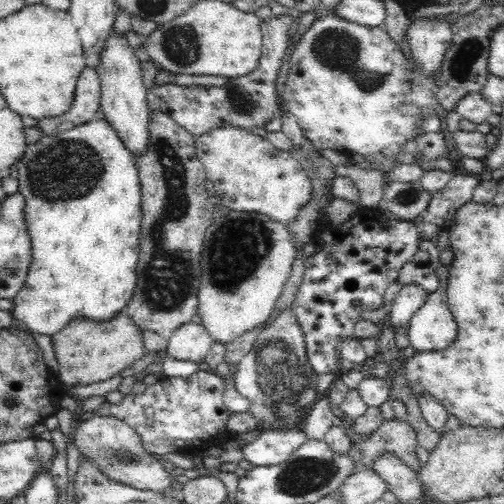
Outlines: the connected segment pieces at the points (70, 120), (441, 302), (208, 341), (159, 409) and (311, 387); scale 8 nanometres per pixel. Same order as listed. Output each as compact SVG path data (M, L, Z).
M87 66L80 74L72 106L60 116L40 119L37 127L43 136L58 133L91 121L101 107L101 84L95 68Z
M446 268L438 271L440 288L431 292L426 303L417 311L408 325L410 346L418 354L442 352L458 338L458 323L450 311L447 298Z
M190 322L170 336L167 352L172 359L203 361L213 342L203 325Z
M205 367L188 377L162 376L156 383L146 385L141 394L130 392L124 395L119 404L104 402L96 411L99 416L114 416L132 427L138 433L140 445L148 454L159 457L168 452L177 452L184 456L190 456L198 452L204 453L209 447L218 446L222 449L235 445L237 434L228 429L231 415L224 401L224 393L228 381L224 380L215 370Z
M291 310L282 312L274 324L266 327L258 334L253 350L242 357L238 362L238 370L232 375L236 390L246 396L252 403L250 414L258 419L258 424L266 424L268 429L297 429L304 423L303 409L311 409L314 402L322 397L317 392L317 374L312 371L308 363L305 350L305 341L302 330L295 320L295 315Z

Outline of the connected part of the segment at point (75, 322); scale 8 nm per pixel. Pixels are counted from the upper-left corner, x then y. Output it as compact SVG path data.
M123 311L108 321L74 318L52 340L59 362L58 379L65 385L89 385L108 380L146 354L143 332Z

